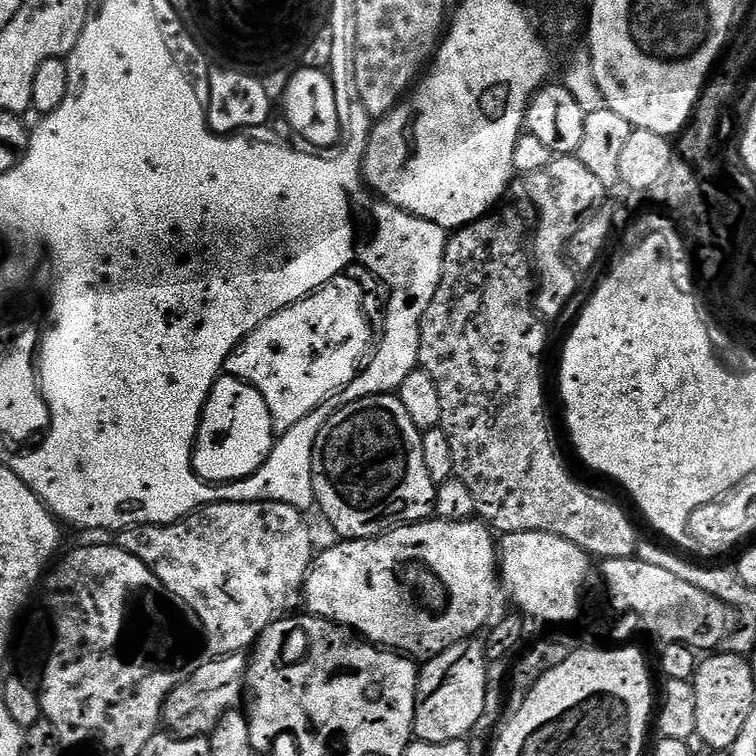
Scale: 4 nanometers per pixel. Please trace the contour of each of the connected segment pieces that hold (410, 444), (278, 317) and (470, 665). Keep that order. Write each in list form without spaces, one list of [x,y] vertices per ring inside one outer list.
[[[385,394],[382,396],[367,396],[358,402],[350,402],[342,406],[322,426],[318,438],[312,447],[312,485],[316,495],[315,507],[320,508],[322,515],[328,519],[328,524],[337,532],[337,537],[345,540],[370,540],[373,536],[383,536],[385,532],[402,524],[418,524],[421,520],[427,520],[436,510],[436,490],[437,485],[432,483],[430,470],[426,470],[426,461],[422,459],[422,442],[420,437],[421,429],[406,414],[406,406],[402,406],[399,395]]]
[[[344,274],[335,282],[323,284],[321,288],[311,292],[306,298],[301,300],[294,300],[290,306],[286,306],[282,310],[274,312],[272,316],[265,320],[260,320],[257,323],[257,328],[253,327],[248,335],[241,340],[239,346],[226,358],[224,363],[224,372],[227,375],[238,380],[244,380],[248,384],[252,384],[265,399],[266,406],[269,407],[269,414],[272,415],[272,429],[276,434],[291,433],[293,428],[298,426],[298,422],[302,422],[302,418],[306,418],[314,411],[318,405],[323,404],[325,400],[335,396],[337,392],[343,392],[346,386],[350,386],[350,382],[358,375],[362,368],[362,361],[360,359],[367,357],[370,352],[368,350],[368,343],[372,340],[372,332],[368,329],[368,320],[364,317],[364,288],[356,280],[351,280],[351,275]]]
[[[469,638],[441,652],[438,658],[429,659],[425,663],[428,665],[419,669],[418,676],[422,683],[416,701],[416,740],[441,744],[463,740],[471,733],[486,706],[489,663],[483,643],[479,639]]]

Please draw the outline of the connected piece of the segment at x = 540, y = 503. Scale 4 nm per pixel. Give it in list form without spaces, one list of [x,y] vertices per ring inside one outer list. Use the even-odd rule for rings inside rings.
[[[500,212],[483,216],[465,228],[455,229],[447,237],[444,252],[444,264],[441,266],[441,280],[438,282],[437,293],[426,307],[420,322],[420,359],[419,367],[434,382],[438,390],[438,402],[442,402],[442,418],[438,427],[450,438],[450,454],[454,458],[455,479],[466,482],[470,494],[474,494],[476,510],[481,521],[500,534],[510,532],[541,532],[554,534],[558,538],[566,538],[566,542],[574,542],[589,557],[606,560],[627,560],[635,557],[636,528],[628,521],[628,516],[616,504],[587,492],[574,477],[568,473],[564,465],[564,456],[552,437],[552,424],[548,421],[548,400],[544,397],[544,347],[548,344],[548,332],[544,329],[545,321],[533,305],[534,268],[528,265],[528,256],[524,253],[524,220],[516,212]]]

